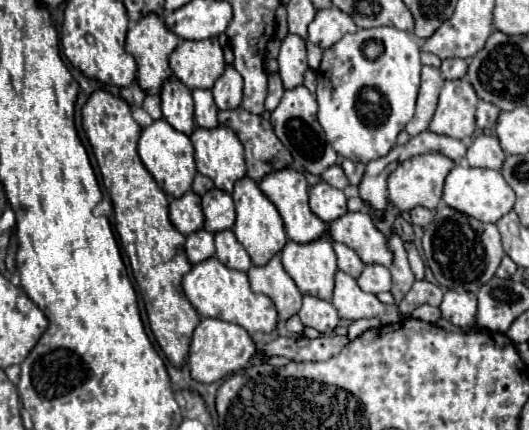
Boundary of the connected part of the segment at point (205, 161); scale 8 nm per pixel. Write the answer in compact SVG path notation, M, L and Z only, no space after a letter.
M218 126L214 130L196 128L190 136L194 144L194 160L200 174L212 178L218 190L232 194L234 184L246 176L242 144L230 130Z

